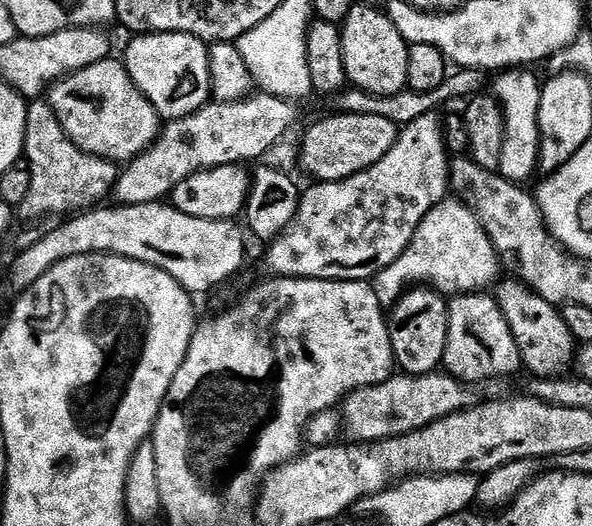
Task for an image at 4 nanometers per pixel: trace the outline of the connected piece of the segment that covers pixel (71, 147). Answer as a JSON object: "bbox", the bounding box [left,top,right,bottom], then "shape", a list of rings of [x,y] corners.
{"bbox":[23,99,119,217],"shape":[[[37,99],[29,105],[25,128],[24,160],[31,175],[31,191],[23,206],[33,217],[57,217],[60,213],[73,215],[96,206],[101,196],[112,194],[119,169],[112,161],[84,153],[63,131],[48,100]]]}

